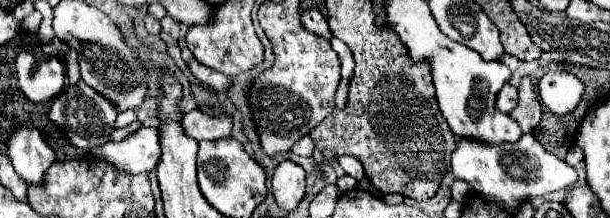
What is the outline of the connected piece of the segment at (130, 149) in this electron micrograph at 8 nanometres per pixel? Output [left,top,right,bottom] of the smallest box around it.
[90,126,160,172]

